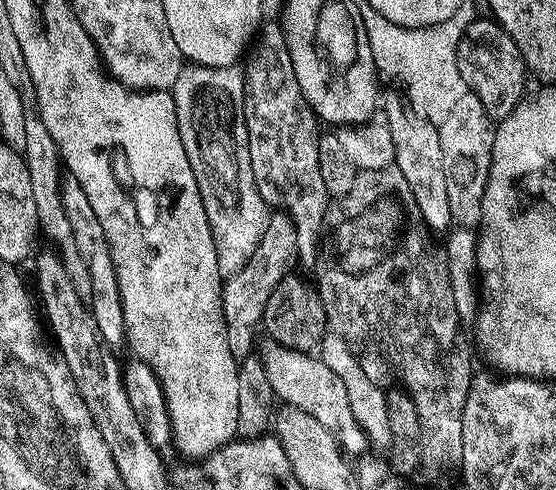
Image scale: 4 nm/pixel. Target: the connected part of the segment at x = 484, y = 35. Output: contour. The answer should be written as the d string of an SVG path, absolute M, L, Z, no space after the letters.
M476 20L467 27L462 43L458 45L456 68L460 68L467 91L484 104L484 112L488 112L491 123L502 123L527 93L528 71L526 61L520 56L520 48L516 48L512 36L508 36L508 32L504 32L493 20Z

